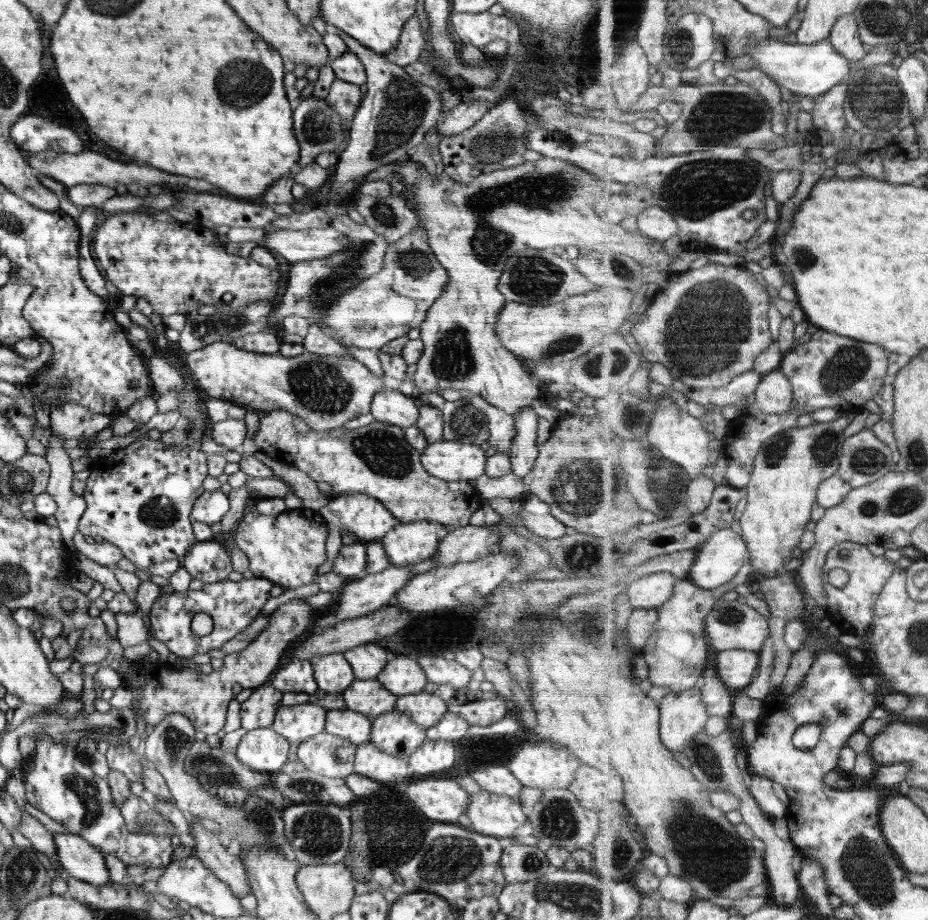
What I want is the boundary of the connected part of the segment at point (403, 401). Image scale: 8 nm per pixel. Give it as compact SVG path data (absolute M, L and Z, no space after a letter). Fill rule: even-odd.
M383 388L375 393L375 397L371 402L371 411L369 412L376 421L382 421L394 426L399 426L401 429L415 425L419 417L419 408L414 403L415 399L409 395L404 395L400 391Z

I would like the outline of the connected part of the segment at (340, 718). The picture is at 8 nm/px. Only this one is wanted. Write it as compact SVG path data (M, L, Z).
M348 708L329 710L326 715L325 731L342 737L355 745L371 740L372 719L365 714Z

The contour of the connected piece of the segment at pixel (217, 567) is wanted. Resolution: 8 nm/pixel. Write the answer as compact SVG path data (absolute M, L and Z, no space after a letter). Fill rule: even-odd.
M195 542L186 557L182 558L182 567L190 572L193 579L206 584L227 579L233 571L230 555L216 542Z

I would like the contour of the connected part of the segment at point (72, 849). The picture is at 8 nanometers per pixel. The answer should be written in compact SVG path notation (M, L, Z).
M53 833L53 836L58 858L70 876L94 886L111 881L103 853L87 840L72 833Z

